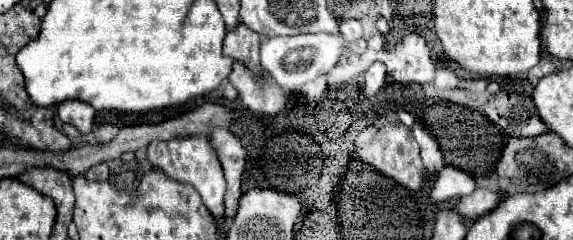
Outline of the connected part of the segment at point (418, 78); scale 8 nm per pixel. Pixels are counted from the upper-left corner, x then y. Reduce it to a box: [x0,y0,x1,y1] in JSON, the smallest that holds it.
[381,34,435,84]

